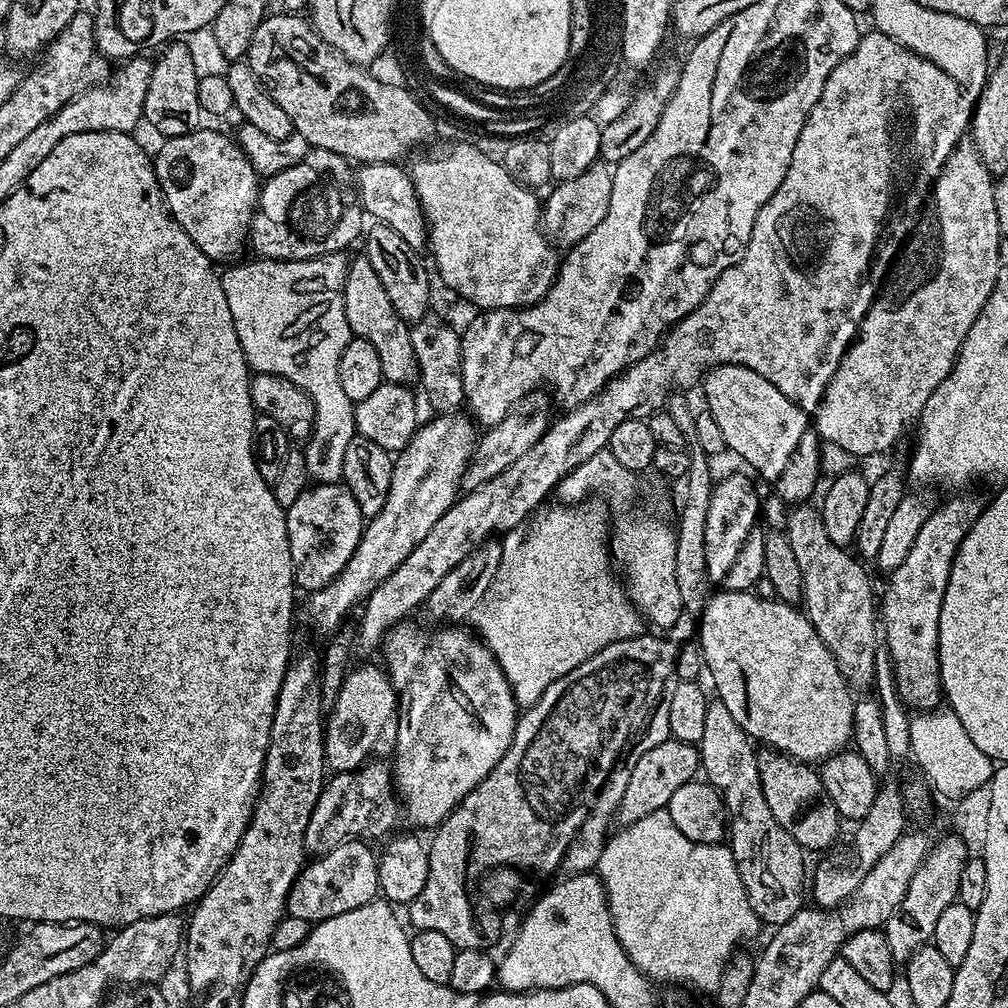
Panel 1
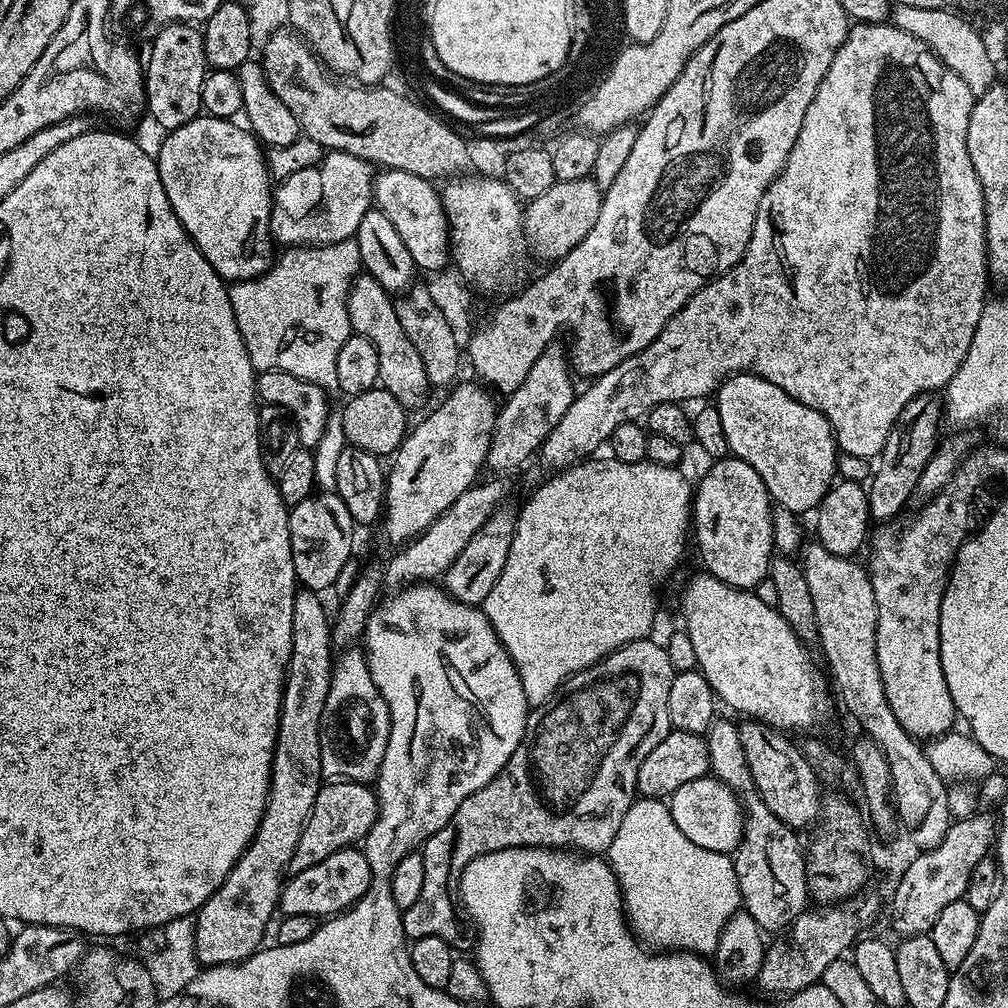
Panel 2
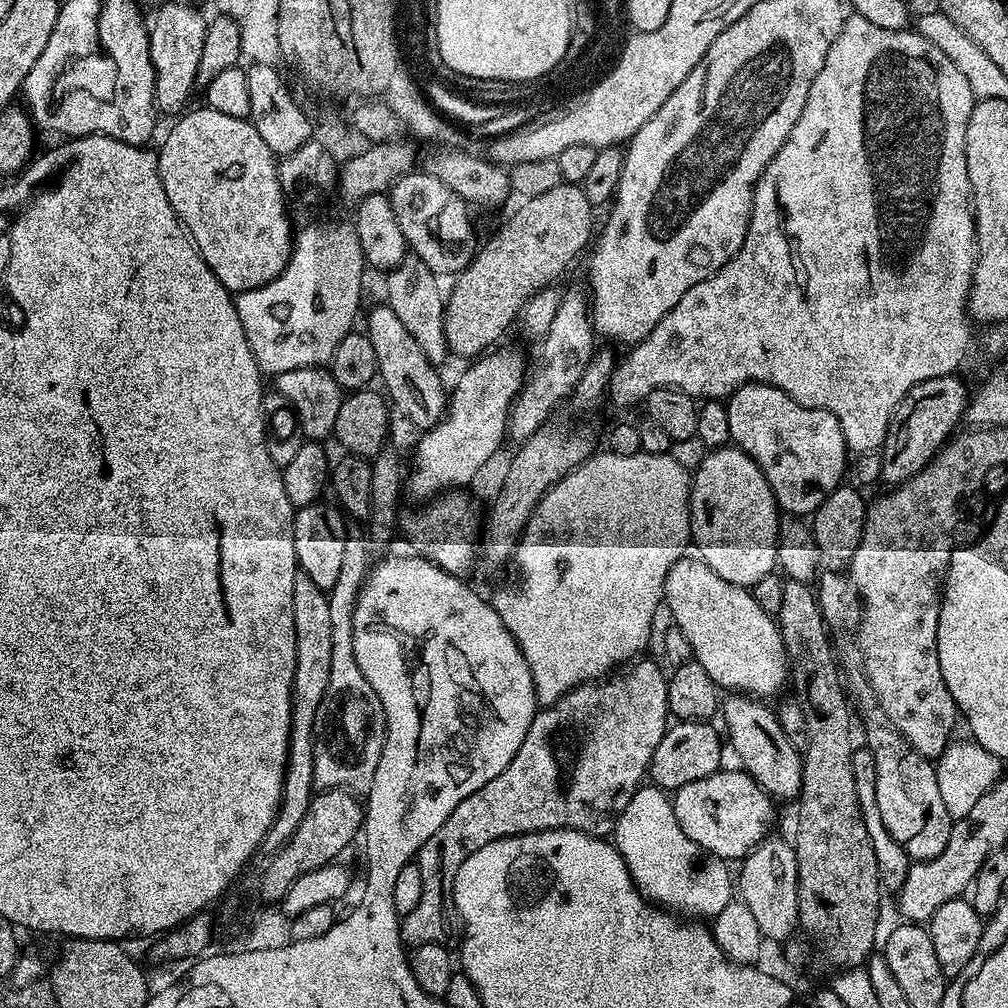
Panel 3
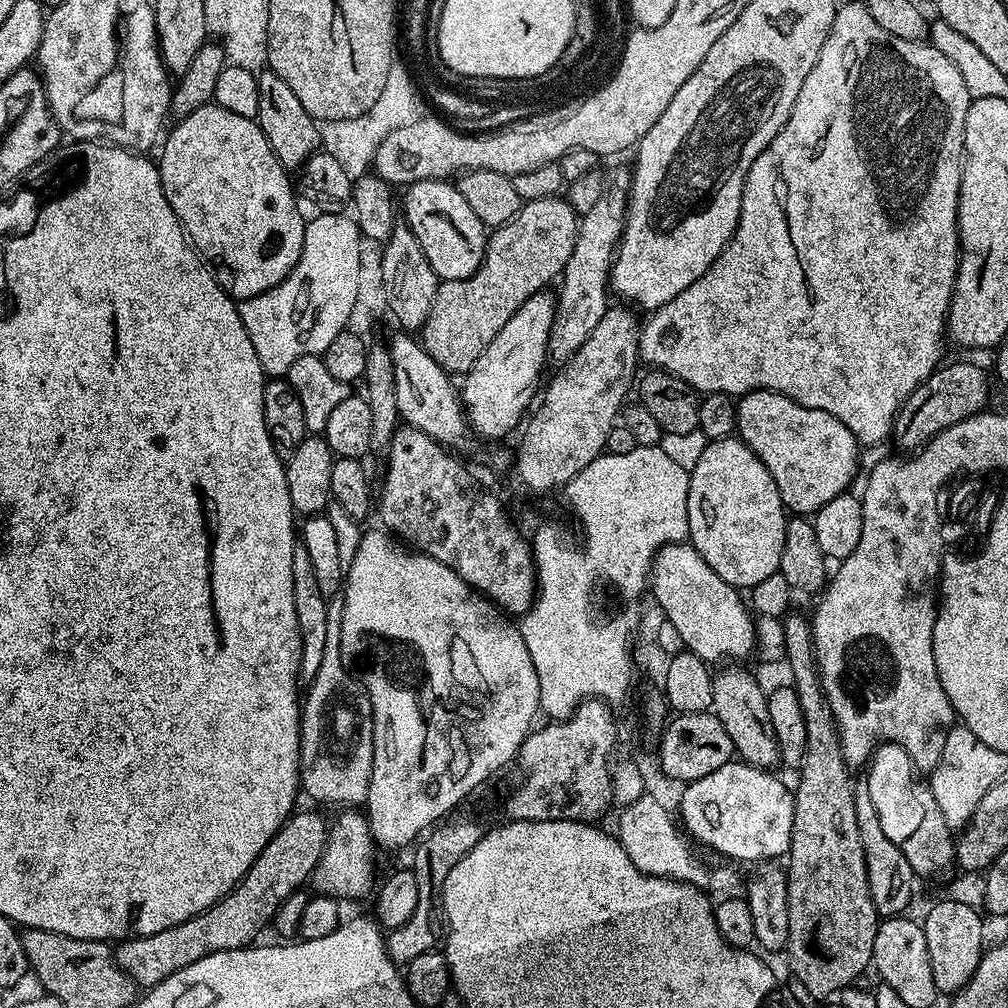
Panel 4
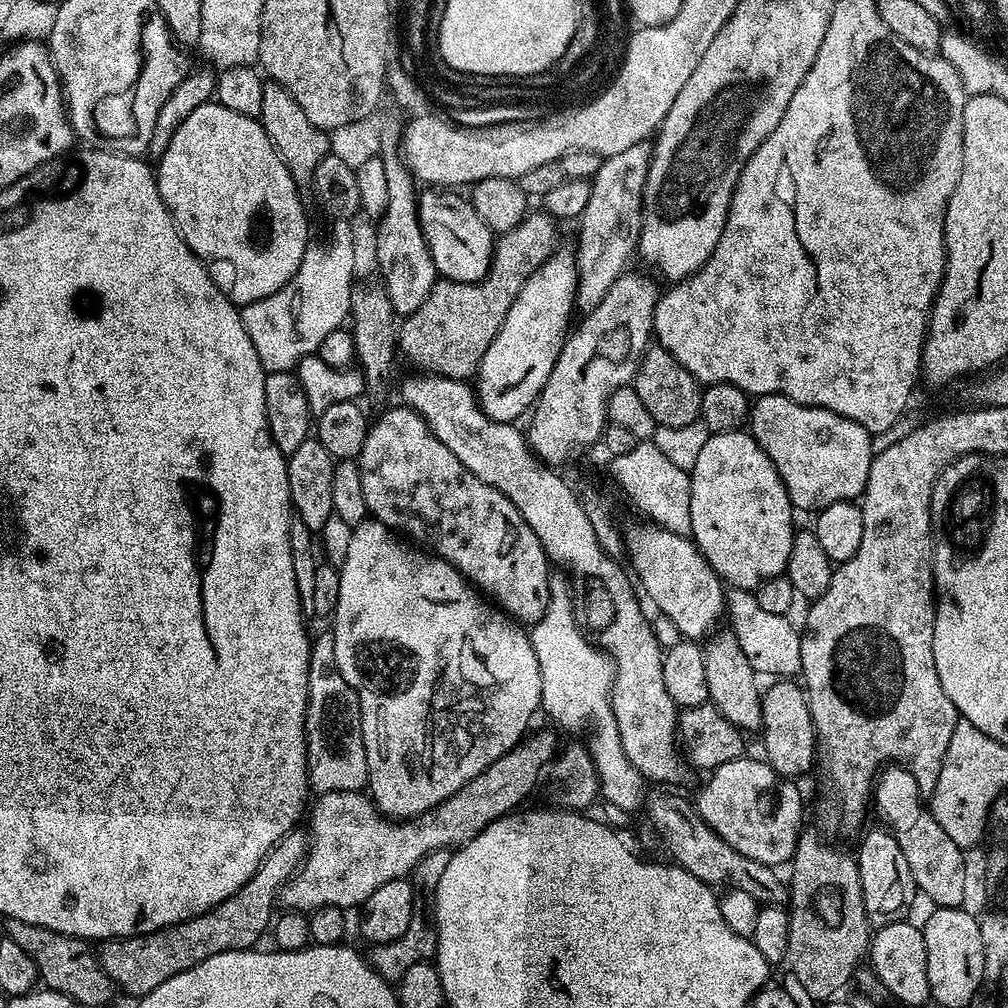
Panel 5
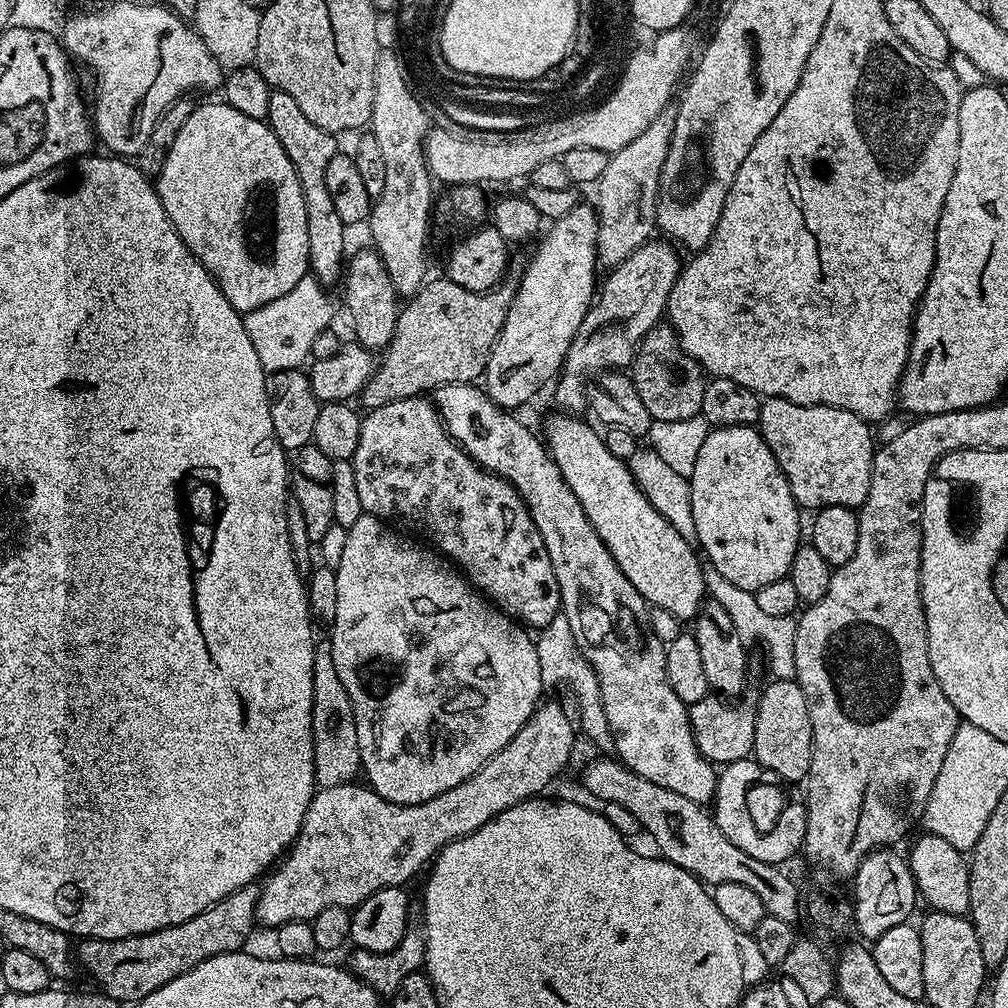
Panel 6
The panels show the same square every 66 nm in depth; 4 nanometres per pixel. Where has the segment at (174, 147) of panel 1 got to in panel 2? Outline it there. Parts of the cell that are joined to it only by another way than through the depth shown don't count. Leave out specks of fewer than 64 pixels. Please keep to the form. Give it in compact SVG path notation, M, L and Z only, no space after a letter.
M207 114L195 116L186 126L178 126L167 133L160 144L160 153L154 159L166 198L182 222L186 234L202 250L206 262L225 282L252 280L268 271L274 263L274 241L270 231L272 226L272 198L274 181L268 175L266 152L259 140L247 127L236 125L235 119L223 120Z

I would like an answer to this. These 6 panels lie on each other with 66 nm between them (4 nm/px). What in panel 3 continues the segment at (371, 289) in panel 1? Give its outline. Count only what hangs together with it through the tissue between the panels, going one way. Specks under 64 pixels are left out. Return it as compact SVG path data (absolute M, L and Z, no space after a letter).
M380 302L368 312L368 328L366 334L374 346L376 367L379 383L384 383L383 391L390 401L391 407L396 408L412 424L417 424L420 430L427 430L444 417L448 407L446 384L440 381L437 365L431 364L422 354L418 342L410 335L410 330L398 322L398 314L388 308L387 303Z

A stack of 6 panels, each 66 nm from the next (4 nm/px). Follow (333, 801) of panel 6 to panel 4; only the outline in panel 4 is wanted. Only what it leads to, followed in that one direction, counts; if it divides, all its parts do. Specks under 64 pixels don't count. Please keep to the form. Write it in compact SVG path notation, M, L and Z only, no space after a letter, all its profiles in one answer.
M344 810L340 817L335 821L331 821L328 830L328 841L324 847L322 858L318 862L318 866L312 871L310 877L311 887L316 887L315 891L322 896L334 896L337 901L356 900L359 896L364 896L368 891L371 893L372 875L376 872L376 855L378 849L375 841L372 840L372 831L368 825L368 817L360 810Z

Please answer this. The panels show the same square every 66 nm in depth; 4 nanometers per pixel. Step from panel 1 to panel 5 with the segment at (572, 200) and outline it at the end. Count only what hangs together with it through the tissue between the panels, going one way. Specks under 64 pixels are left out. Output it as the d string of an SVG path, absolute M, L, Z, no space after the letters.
M529 211L524 221L509 232L503 233L495 241L492 250L492 265L483 280L467 284L466 282L454 282L443 278L437 279L436 284L430 290L426 302L414 310L414 314L403 317L398 328L398 348L404 356L413 364L413 369L424 374L433 376L445 376L451 380L467 381L475 377L476 371L480 369L482 354L486 354L486 346L494 342L494 334L498 334L498 326L506 318L506 310L514 306L514 298L526 286L526 282L536 270L544 265L558 247L556 241L557 221L548 215L547 211Z

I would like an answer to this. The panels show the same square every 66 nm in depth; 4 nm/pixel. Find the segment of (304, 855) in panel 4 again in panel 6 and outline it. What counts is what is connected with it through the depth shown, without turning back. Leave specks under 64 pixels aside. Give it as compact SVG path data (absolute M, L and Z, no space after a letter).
M259 883L247 884L245 888L222 898L222 902L202 910L202 914L178 926L150 934L117 940L81 939L74 948L75 963L84 967L85 974L94 983L101 984L96 986L102 989L103 995L121 1002L141 1000L210 958L241 951L247 945L244 943L252 932L252 924L257 923L256 907L260 889Z

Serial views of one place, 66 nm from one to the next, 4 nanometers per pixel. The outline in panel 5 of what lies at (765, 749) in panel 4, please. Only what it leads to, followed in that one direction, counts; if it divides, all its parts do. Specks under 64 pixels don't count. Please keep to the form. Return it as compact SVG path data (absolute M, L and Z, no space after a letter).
M716 630L703 641L704 661L706 662L706 690L710 703L720 711L722 718L745 734L759 733L763 727L761 689L756 689L758 673L750 666L743 654L738 638L731 630Z

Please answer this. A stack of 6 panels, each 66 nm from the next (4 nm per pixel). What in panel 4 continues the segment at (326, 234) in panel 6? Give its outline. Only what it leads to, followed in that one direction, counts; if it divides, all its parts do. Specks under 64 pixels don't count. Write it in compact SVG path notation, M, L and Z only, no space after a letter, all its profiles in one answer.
M270 70L261 71L256 77L258 82L258 114L255 121L260 125L262 134L266 134L266 142L270 142L270 150L278 158L278 162L283 168L298 170L304 163L312 157L321 147L319 138L319 126L316 119L298 102L298 97L294 95L294 90L278 78Z

